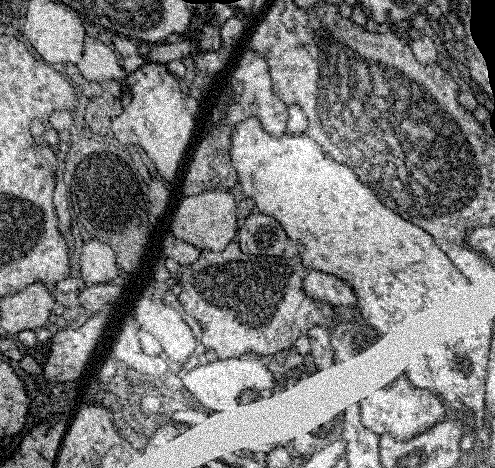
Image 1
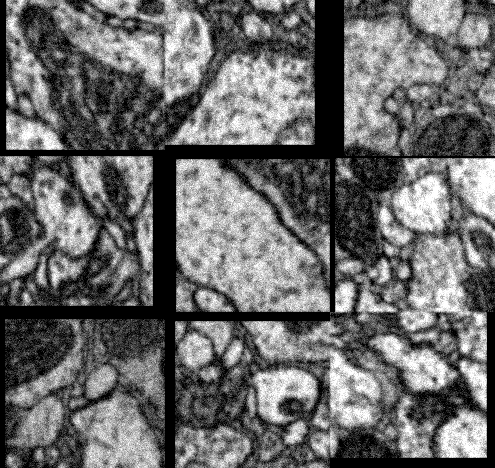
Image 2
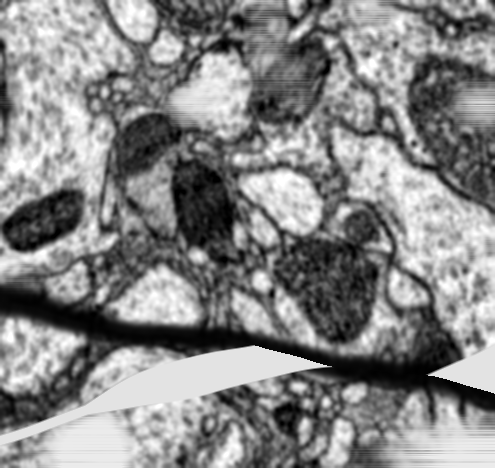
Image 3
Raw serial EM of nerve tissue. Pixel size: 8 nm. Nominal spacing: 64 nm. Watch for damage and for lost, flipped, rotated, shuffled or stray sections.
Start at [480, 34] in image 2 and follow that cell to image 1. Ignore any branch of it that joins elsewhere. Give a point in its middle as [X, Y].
[100, 63]

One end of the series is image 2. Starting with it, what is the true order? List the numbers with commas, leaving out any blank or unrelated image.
2, 1, 3

